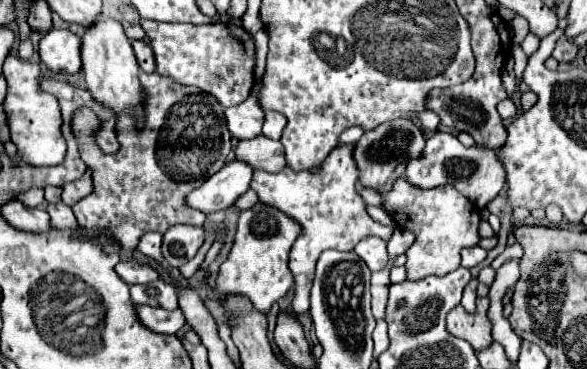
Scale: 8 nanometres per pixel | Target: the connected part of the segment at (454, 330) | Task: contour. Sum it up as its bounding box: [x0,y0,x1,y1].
[446,298,494,352]

